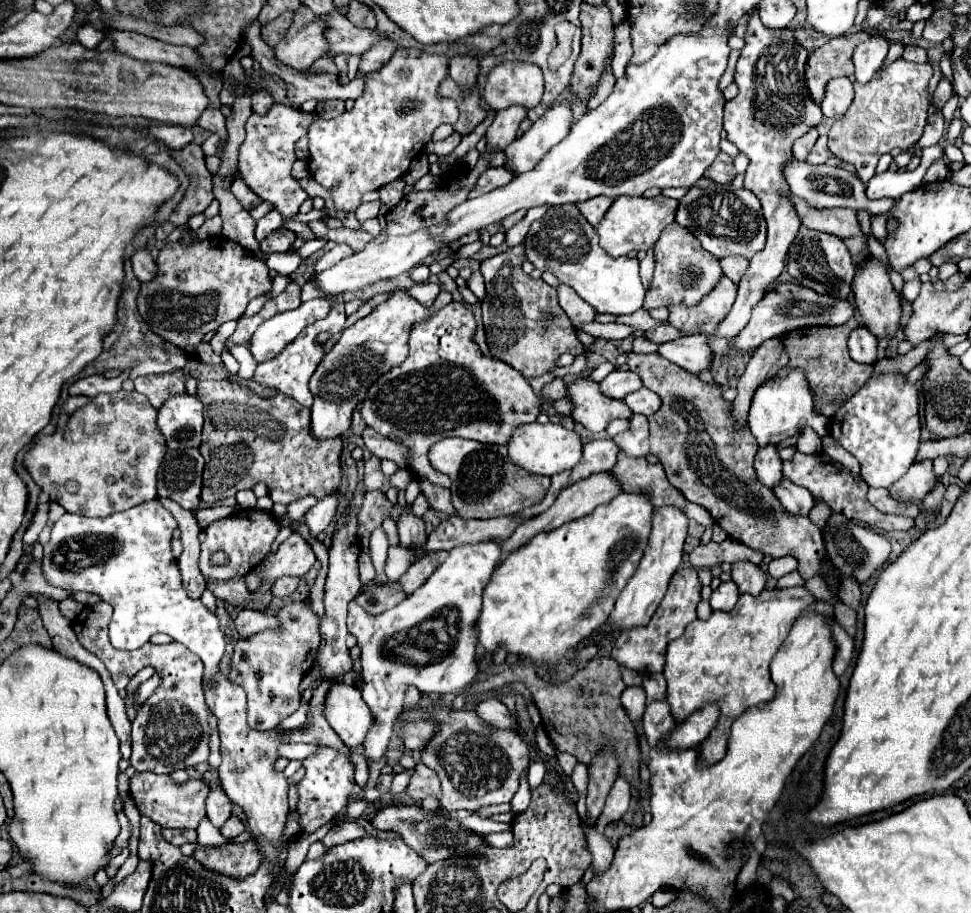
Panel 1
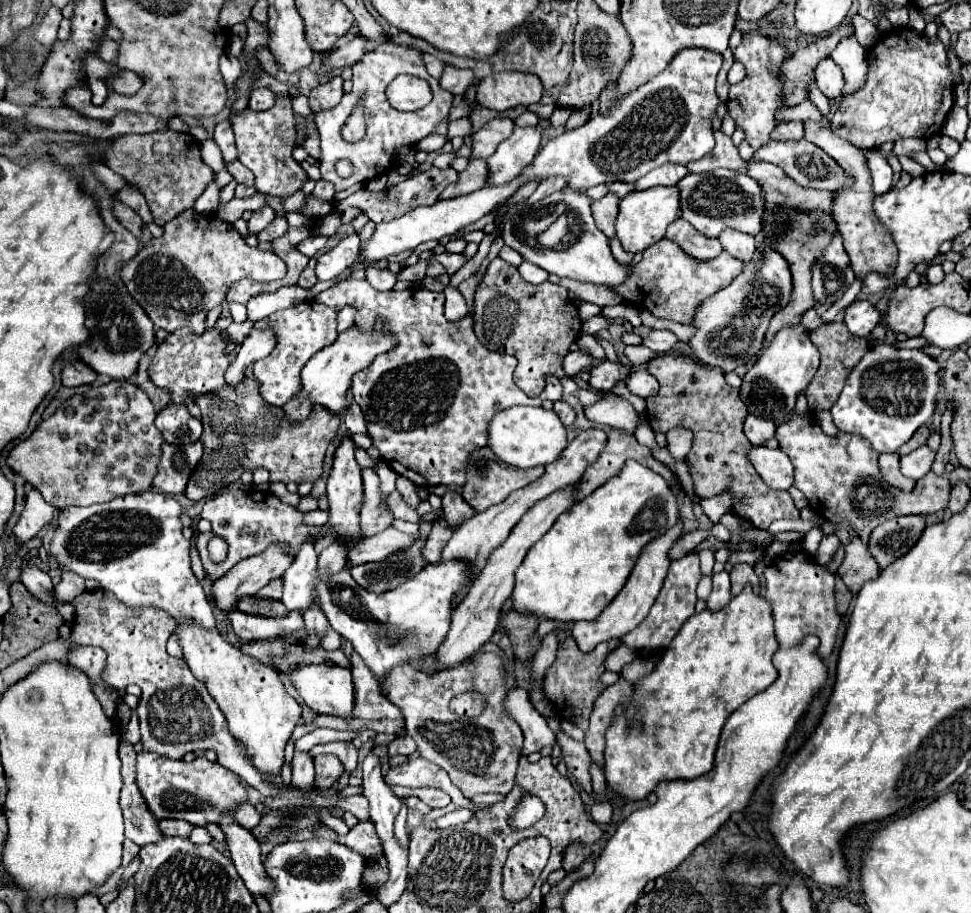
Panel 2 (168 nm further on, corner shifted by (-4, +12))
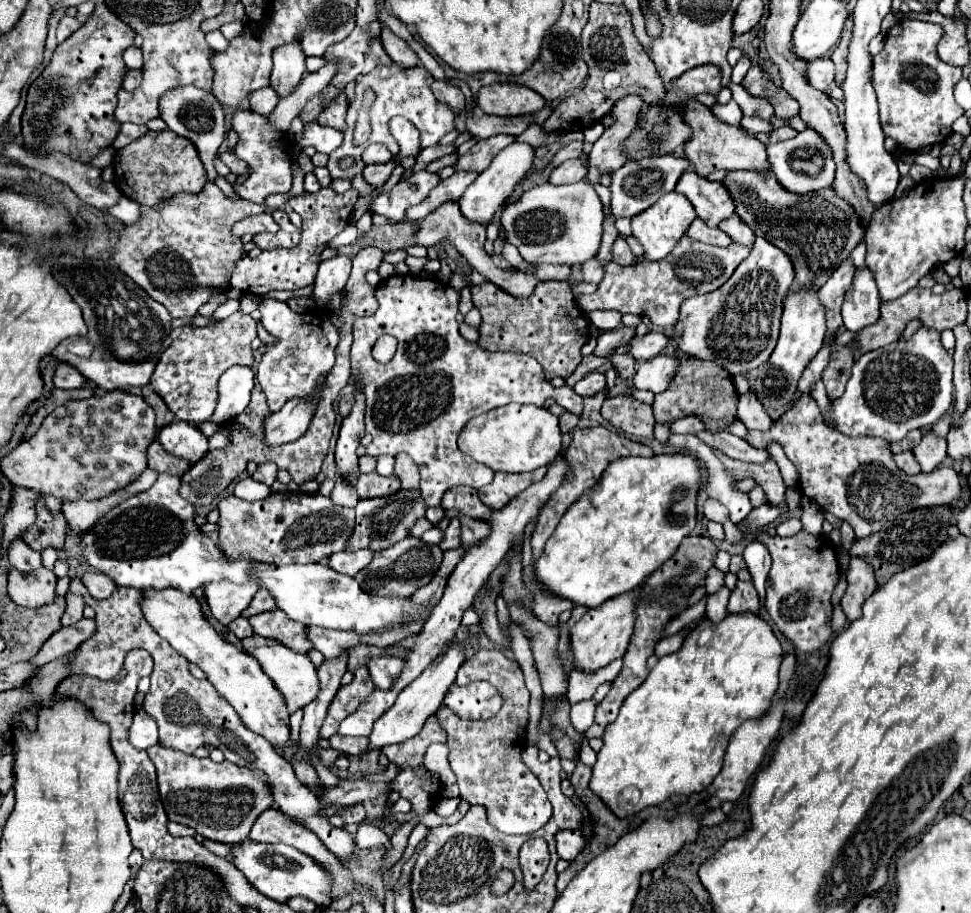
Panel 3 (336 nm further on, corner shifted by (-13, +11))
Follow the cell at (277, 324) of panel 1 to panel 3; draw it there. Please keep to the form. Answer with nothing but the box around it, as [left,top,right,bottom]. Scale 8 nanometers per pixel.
[211,367,253,427]

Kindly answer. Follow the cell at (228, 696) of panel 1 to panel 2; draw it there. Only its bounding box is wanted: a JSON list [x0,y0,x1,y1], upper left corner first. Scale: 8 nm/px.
[174,622,302,776]

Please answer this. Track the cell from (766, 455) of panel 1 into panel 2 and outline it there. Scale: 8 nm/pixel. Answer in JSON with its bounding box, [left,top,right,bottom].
[746,414,776,446]

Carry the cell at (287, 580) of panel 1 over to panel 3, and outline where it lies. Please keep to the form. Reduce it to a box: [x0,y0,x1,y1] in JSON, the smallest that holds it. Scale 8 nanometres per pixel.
[241,591,275,617]

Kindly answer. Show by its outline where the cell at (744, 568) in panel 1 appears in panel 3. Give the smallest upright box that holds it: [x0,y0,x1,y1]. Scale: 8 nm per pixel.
[727,581,761,615]

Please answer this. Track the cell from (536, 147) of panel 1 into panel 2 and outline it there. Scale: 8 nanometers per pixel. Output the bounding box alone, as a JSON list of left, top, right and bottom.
[486,122,544,184]

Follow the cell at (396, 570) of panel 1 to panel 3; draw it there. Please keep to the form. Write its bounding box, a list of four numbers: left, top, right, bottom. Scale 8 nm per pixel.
[327,549,373,575]

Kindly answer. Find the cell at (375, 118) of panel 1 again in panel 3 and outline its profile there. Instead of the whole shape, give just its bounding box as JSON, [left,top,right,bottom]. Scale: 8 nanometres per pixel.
[327,63,455,179]

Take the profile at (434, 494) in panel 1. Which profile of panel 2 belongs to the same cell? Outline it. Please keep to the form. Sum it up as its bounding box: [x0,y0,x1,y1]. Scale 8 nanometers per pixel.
[442,490,474,526]

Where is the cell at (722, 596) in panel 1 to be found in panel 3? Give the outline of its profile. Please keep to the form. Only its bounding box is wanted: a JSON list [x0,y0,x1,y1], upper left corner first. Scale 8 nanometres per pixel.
[705,587,731,623]

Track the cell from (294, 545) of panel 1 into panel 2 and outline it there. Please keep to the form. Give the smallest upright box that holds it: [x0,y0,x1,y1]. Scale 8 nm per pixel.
[212,542,294,610]

